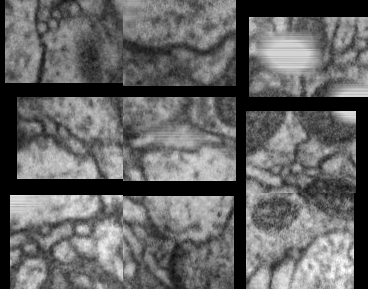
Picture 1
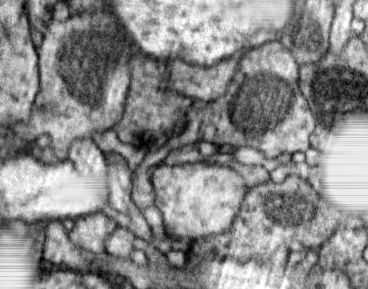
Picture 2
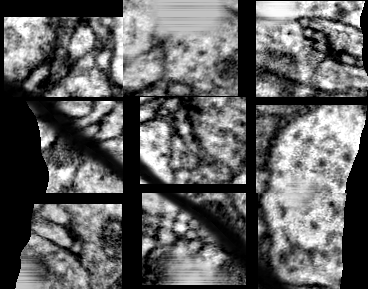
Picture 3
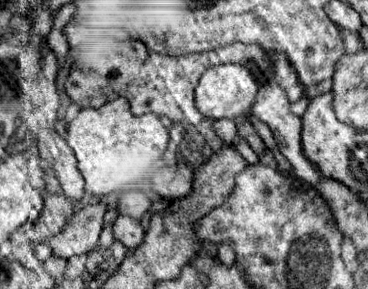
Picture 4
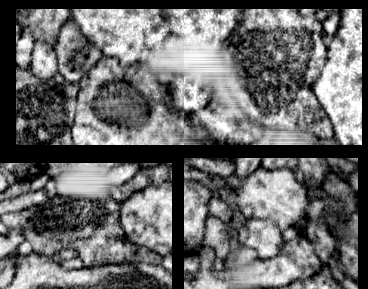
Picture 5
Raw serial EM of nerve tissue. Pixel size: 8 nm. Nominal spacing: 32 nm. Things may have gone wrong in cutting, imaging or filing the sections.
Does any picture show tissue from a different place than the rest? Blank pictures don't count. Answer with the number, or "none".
4

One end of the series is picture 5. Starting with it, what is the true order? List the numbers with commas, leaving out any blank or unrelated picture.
5, 2, 3, 1

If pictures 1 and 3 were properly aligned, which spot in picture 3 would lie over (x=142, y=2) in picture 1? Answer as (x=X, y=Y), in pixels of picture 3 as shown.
(x=318, y=148)

